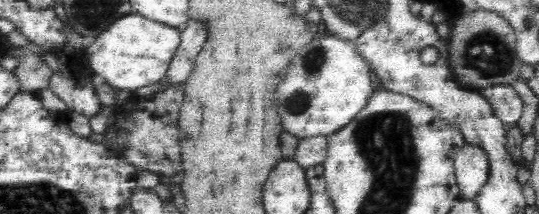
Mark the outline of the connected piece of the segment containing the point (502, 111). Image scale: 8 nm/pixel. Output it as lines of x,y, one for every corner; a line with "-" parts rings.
496,85
482,90
480,95
488,102
493,116
500,121
505,131
517,127
518,119
522,115
523,104
514,87

